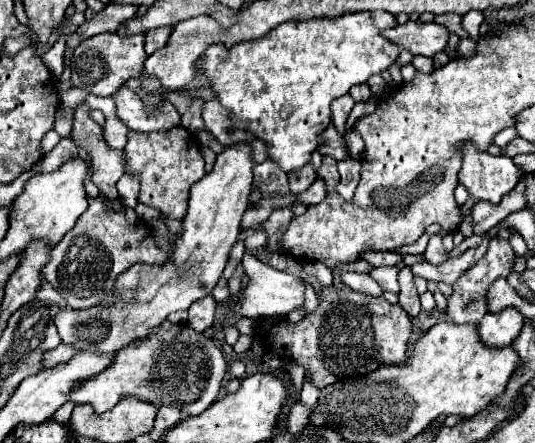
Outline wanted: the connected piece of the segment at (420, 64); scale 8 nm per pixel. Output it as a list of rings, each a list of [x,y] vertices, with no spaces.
[[[415,55],[412,60],[412,65],[417,71],[425,74],[430,73],[432,70],[434,70],[433,59],[422,55]]]

